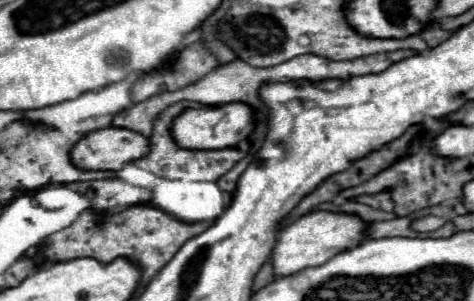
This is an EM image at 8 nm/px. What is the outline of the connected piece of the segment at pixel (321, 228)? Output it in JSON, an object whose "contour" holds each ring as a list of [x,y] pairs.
{"contour":[[[316,210],[316,212],[308,212],[300,216],[292,224],[286,224],[278,230],[278,238],[270,254],[274,276],[282,278],[310,266],[320,266],[326,260],[330,260],[330,256],[336,256],[338,252],[344,252],[346,248],[358,246],[362,242],[362,228],[366,228],[366,222],[354,214]]]}

